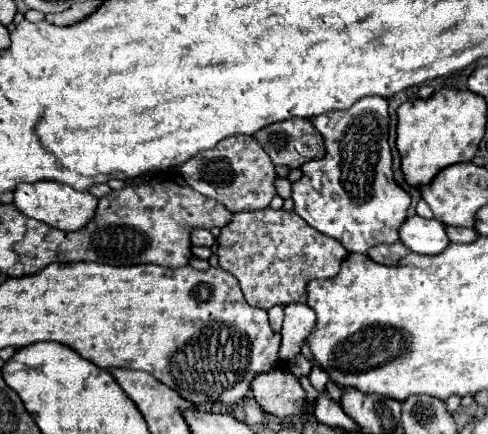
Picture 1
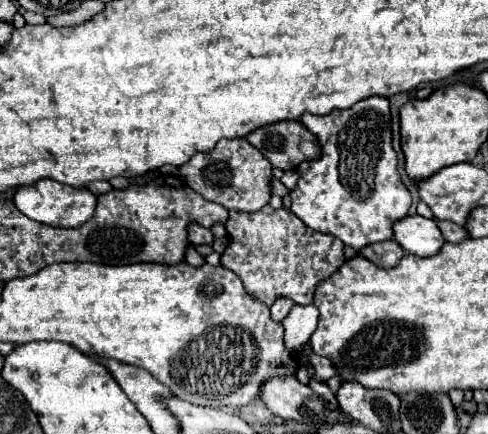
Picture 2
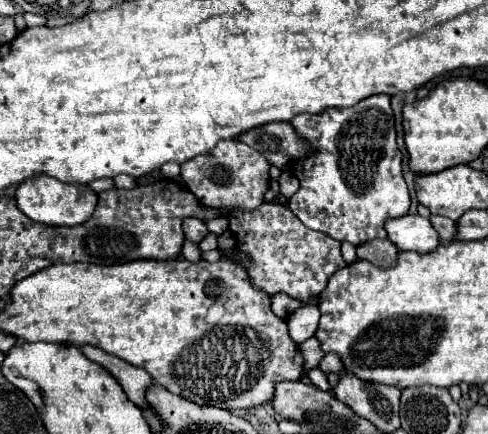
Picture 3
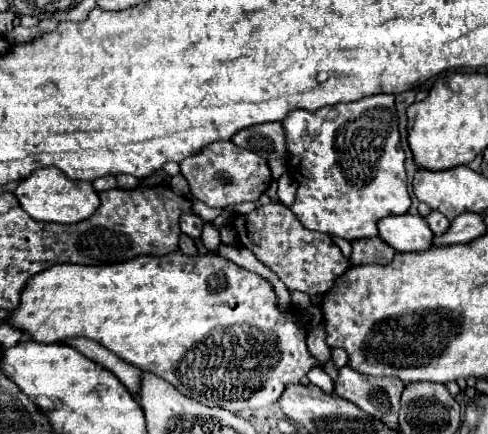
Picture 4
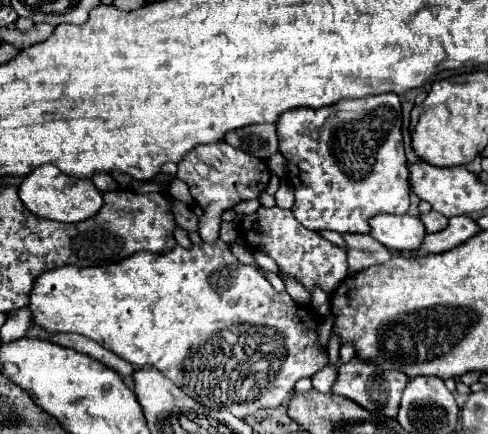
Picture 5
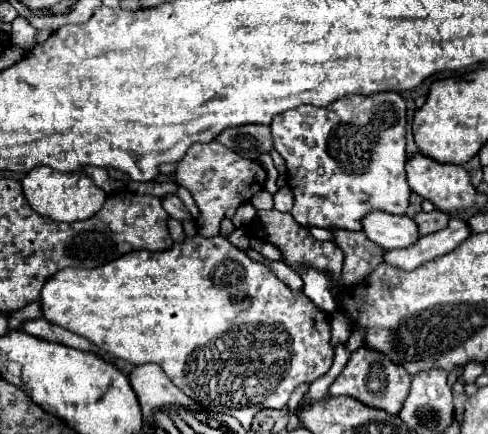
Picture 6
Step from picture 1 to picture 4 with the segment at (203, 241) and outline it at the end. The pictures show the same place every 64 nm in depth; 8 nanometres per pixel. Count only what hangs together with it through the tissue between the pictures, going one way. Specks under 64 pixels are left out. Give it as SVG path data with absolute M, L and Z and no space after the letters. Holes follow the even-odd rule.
M186 212L182 218L180 218L180 228L186 236L190 236L192 240L200 238L202 234L202 226L204 226L204 220L192 212Z

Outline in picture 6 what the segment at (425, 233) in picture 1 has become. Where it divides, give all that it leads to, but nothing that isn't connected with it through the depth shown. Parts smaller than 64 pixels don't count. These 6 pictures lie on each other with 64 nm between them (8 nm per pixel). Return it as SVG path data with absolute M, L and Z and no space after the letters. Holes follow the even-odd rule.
M370 212L364 218L364 232L384 250L408 248L420 238L418 226L412 218L394 216L386 212Z

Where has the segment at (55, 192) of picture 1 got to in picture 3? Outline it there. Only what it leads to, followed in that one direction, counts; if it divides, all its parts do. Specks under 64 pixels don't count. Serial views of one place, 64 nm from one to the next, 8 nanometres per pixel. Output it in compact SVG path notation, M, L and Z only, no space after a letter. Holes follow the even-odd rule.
M38 176L32 180L26 180L16 190L16 204L18 208L34 222L52 224L52 226L76 226L86 222L94 208L96 208L98 196L92 192L90 186L82 184L62 184L60 180L54 180L52 176Z

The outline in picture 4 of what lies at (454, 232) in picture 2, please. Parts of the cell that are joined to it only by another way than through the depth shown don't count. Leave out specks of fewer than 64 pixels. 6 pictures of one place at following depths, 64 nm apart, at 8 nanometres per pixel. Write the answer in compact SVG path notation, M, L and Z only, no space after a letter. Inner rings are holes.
M430 212L430 214L426 216L426 220L428 220L428 224L430 224L430 228L432 228L432 232L434 232L436 236L444 234L444 232L450 228L450 220L448 220L446 216L442 216L440 212Z

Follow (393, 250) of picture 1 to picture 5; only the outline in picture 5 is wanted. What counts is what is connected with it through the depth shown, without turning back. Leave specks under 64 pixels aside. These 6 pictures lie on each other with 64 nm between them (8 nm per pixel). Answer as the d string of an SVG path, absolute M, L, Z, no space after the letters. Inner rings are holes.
M348 234L344 236L348 246L348 272L360 272L374 264L388 262L394 252L382 246L378 240L374 240L368 234Z

